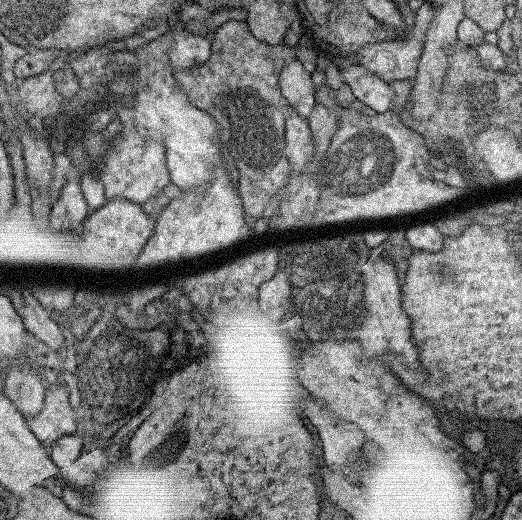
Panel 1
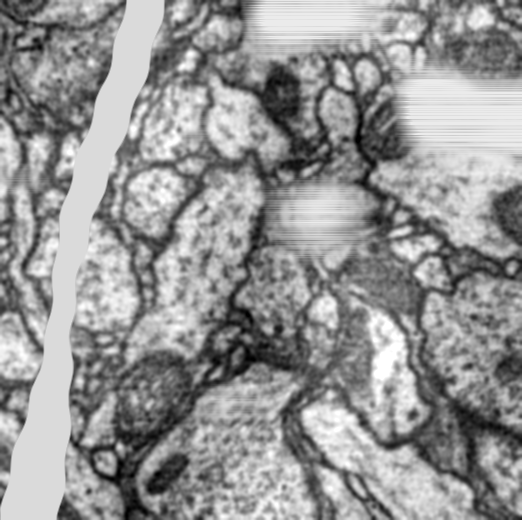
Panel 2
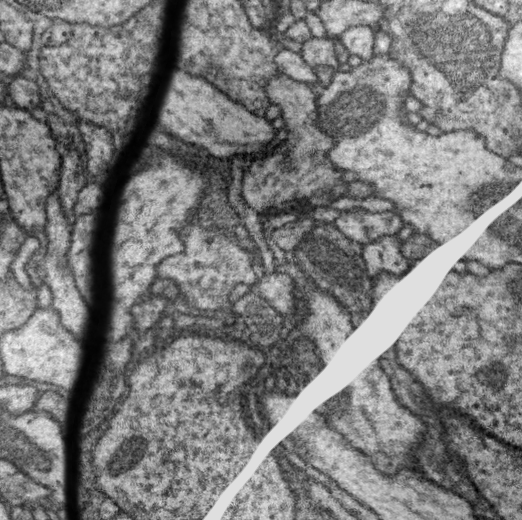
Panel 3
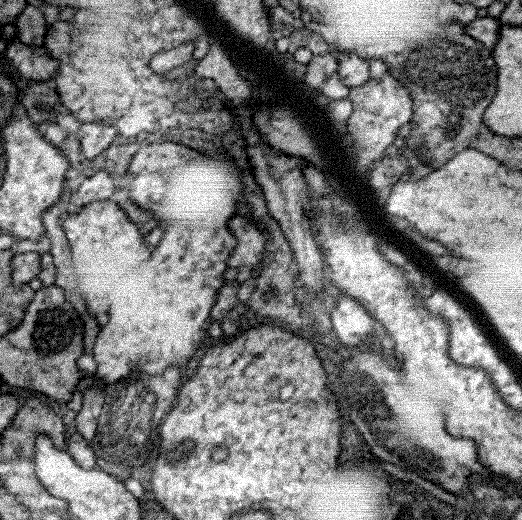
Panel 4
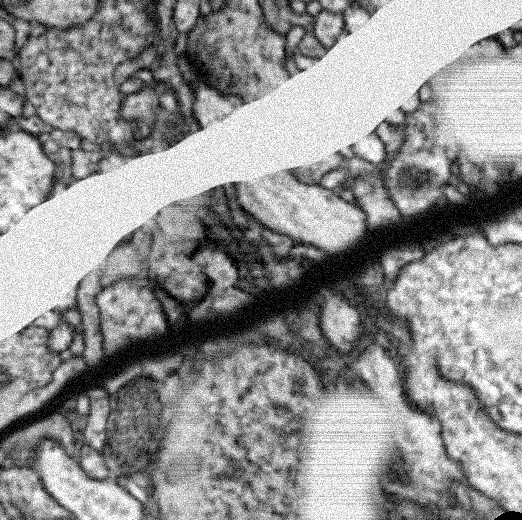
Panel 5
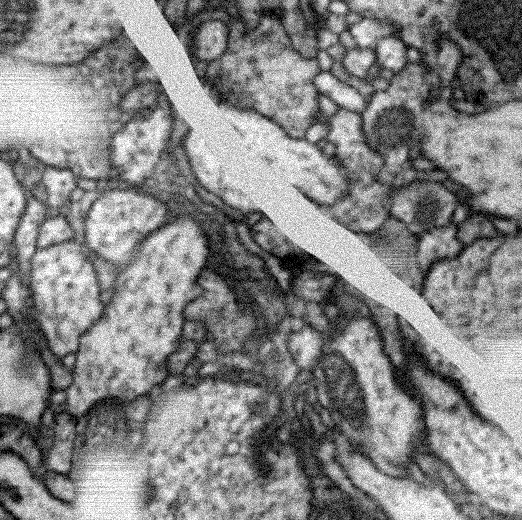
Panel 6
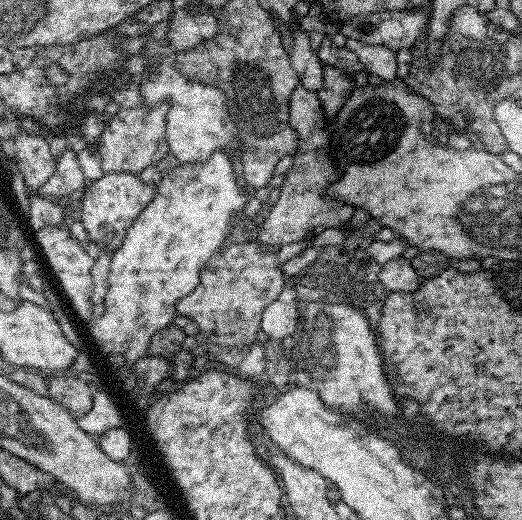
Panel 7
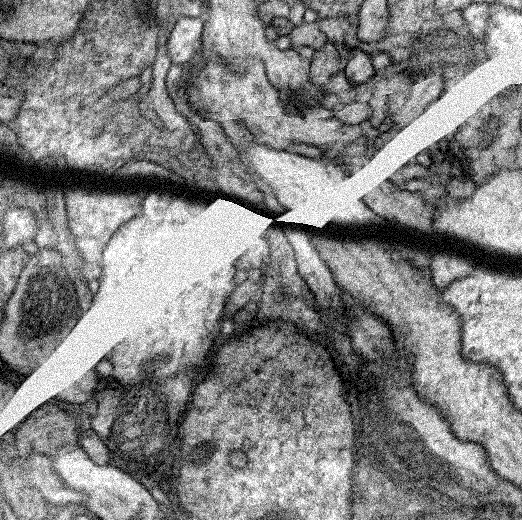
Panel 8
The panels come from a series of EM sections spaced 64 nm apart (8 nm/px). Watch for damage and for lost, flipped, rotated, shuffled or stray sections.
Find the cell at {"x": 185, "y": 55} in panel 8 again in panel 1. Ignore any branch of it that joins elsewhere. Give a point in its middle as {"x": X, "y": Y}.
{"x": 190, "y": 50}

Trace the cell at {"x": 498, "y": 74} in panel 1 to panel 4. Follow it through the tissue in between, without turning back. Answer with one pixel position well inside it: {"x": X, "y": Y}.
{"x": 454, "y": 79}

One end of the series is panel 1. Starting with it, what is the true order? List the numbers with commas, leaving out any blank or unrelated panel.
1, 7, 2, 3, 6, 5, 4, 8

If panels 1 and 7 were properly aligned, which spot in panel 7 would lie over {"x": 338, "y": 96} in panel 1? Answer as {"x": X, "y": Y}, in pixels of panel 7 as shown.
{"x": 346, "y": 65}

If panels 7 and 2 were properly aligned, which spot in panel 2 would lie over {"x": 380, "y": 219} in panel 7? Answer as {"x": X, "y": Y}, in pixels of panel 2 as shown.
{"x": 405, "y": 215}

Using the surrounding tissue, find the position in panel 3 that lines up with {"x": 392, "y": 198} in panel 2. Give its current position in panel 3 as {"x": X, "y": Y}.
{"x": 347, "y": 178}

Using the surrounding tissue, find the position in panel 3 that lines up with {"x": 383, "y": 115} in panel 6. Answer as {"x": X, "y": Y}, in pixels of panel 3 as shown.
{"x": 346, "y": 97}

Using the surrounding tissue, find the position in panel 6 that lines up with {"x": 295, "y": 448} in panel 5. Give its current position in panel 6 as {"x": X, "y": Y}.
{"x": 246, "y": 458}

